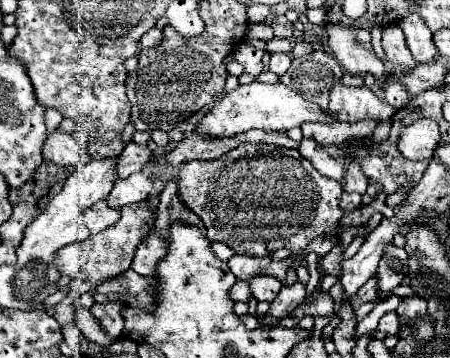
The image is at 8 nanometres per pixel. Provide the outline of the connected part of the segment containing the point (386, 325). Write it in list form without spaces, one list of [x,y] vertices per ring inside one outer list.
[[[382,317],[379,320],[377,329],[382,330],[382,332],[388,332],[388,334],[394,334],[394,332],[399,330],[399,318]]]

